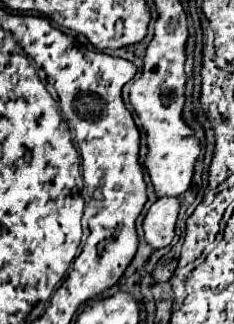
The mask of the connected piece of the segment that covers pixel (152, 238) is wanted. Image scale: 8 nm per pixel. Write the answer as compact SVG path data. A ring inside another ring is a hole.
M160 197L148 211L144 219L144 235L146 241L154 247L168 247L174 239L176 219L180 211L180 199L178 197Z

